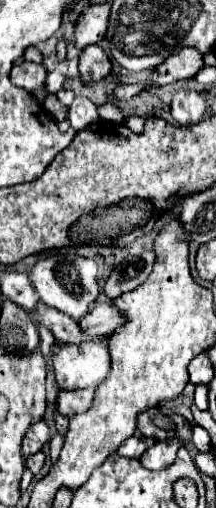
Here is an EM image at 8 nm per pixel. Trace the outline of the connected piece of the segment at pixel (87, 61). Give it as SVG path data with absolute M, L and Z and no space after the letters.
M88 45L80 53L78 69L80 69L80 75L82 75L84 83L102 81L110 75L112 63L110 63L108 55L104 53L104 49L100 45Z

